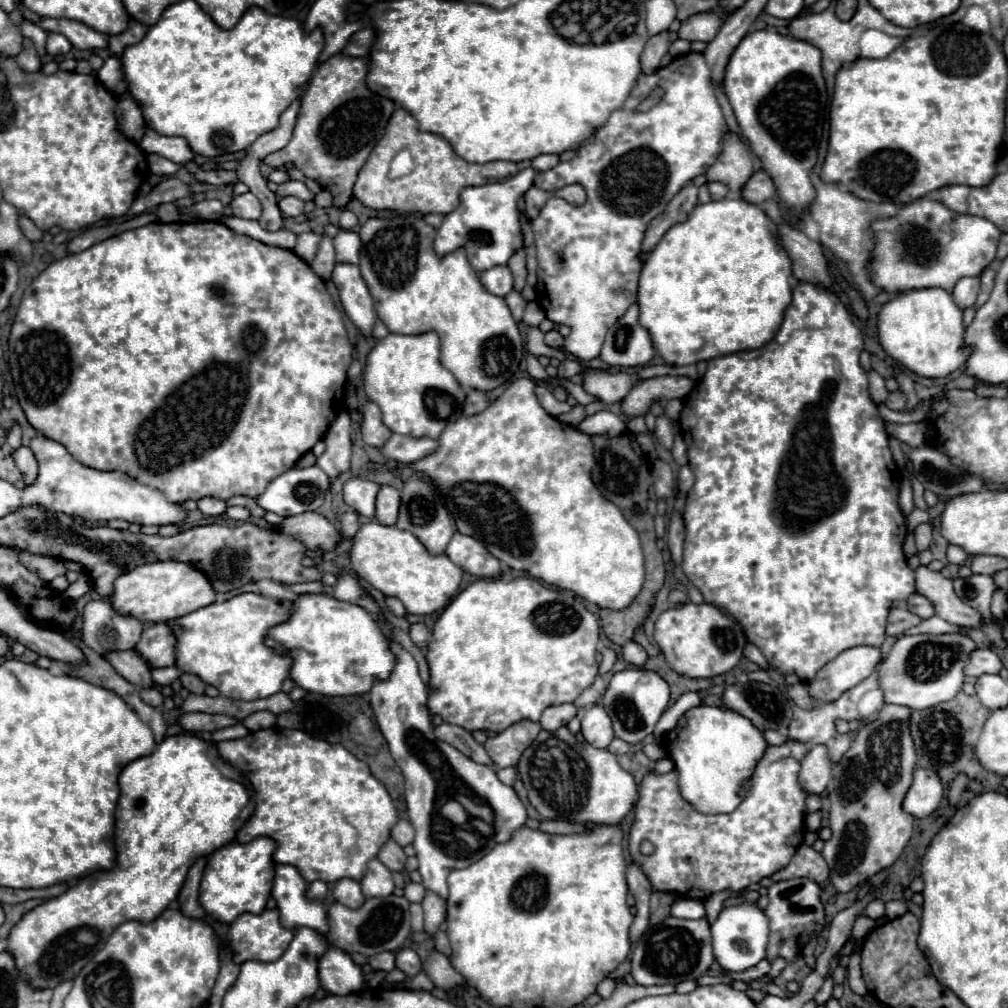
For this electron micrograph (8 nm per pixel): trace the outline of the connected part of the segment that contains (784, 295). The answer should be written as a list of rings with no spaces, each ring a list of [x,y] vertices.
[[[742,197],[698,203],[688,219],[672,225],[652,249],[638,283],[640,325],[650,331],[654,347],[670,365],[690,365],[762,347],[780,327],[784,307],[790,301],[792,261],[778,239],[776,223],[758,205]]]

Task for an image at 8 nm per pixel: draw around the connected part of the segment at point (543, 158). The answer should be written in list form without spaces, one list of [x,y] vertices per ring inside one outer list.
[[[538,155],[534,161],[532,161],[532,167],[536,171],[548,171],[552,167],[556,167],[558,163],[558,155]]]

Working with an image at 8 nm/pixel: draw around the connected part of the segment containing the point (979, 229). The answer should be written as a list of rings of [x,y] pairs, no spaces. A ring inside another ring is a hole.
[[[934,199],[904,205],[894,217],[876,223],[876,249],[870,265],[872,281],[890,291],[942,287],[952,291],[958,279],[980,275],[996,257],[1002,231],[984,217],[960,215]]]

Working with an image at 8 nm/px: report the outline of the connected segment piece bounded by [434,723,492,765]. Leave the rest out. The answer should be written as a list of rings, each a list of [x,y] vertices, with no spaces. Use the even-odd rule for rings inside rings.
[[[442,723],[434,729],[436,737],[452,747],[456,747],[458,751],[462,751],[464,755],[468,755],[472,761],[476,763],[482,763],[482,765],[492,765],[492,759],[488,759],[488,753],[484,751],[484,747],[480,743],[476,743],[472,739],[472,735],[458,727],[458,725],[450,725],[450,723]]]

